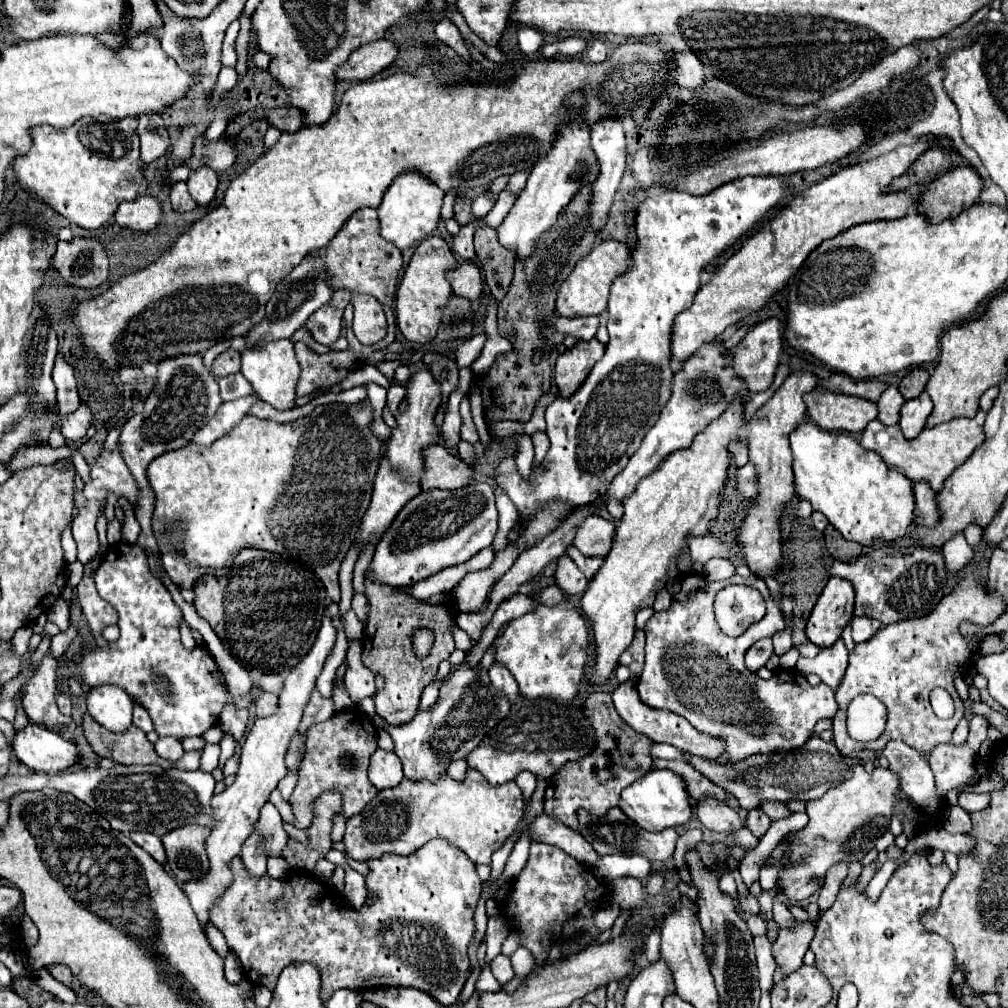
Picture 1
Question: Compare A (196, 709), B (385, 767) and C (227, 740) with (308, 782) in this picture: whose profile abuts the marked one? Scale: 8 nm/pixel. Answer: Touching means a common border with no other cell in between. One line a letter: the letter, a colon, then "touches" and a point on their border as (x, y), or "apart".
A: apart
B: touches (367, 771)
C: apart

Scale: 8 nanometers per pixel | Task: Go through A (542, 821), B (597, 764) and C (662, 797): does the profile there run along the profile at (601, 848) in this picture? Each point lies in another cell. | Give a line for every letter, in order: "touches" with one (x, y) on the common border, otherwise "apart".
A: touches (589, 842)
B: touches (590, 814)
C: touches (642, 827)

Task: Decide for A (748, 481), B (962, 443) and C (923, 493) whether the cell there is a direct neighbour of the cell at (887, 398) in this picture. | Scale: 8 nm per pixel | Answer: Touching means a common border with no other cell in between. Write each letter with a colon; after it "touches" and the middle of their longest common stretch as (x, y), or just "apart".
A: apart
B: touches (885, 423)
C: apart

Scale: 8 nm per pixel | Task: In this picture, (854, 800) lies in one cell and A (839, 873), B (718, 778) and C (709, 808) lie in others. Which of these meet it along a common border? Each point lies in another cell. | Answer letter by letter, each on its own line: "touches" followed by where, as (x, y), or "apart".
A: touches (829, 869)
B: touches (833, 787)
C: apart

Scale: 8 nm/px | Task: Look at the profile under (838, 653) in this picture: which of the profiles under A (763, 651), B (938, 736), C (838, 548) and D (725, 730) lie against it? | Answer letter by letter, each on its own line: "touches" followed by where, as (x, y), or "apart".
A: apart
B: touches (844, 672)
C: apart
D: touches (827, 685)

